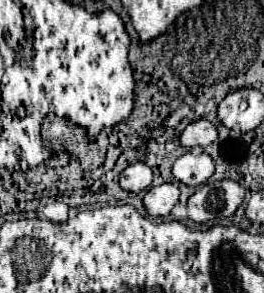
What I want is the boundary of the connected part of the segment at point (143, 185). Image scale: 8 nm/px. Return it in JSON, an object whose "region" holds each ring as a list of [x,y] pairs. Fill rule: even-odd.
{"region":[[[133,163],[129,165],[123,173],[121,173],[121,179],[119,179],[119,185],[123,191],[129,191],[129,193],[139,193],[143,189],[147,189],[151,185],[151,179],[153,179],[153,171],[149,165],[145,163]]]}

